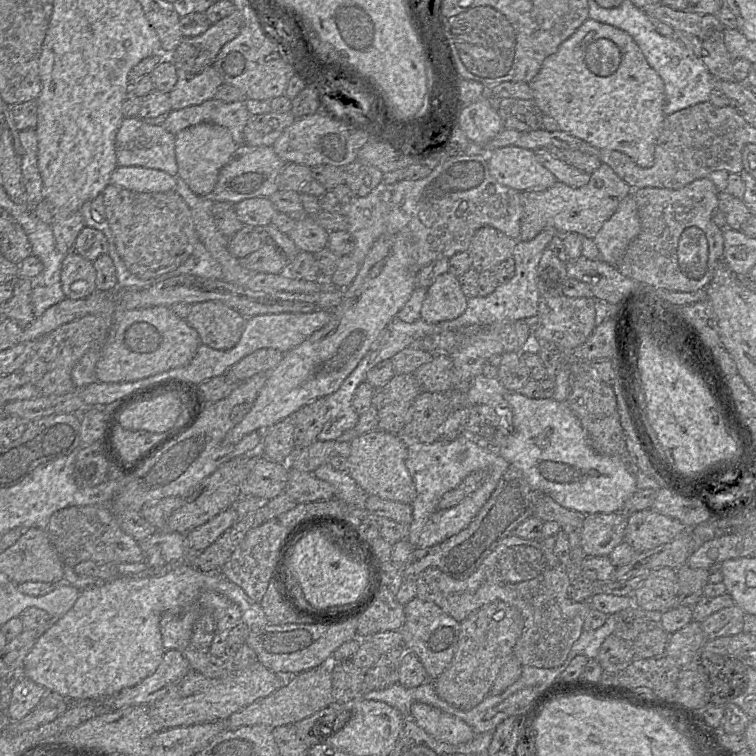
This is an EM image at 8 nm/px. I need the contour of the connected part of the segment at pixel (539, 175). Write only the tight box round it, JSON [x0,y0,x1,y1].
[487,147,557,192]

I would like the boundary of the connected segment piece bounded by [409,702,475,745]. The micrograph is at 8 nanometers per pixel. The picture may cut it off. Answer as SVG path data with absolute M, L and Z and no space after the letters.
M413 703L409 718L441 742L463 744L475 737L472 728L463 720L425 703Z

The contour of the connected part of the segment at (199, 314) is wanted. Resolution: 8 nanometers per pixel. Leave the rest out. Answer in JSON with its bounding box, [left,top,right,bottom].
[186,301,246,350]

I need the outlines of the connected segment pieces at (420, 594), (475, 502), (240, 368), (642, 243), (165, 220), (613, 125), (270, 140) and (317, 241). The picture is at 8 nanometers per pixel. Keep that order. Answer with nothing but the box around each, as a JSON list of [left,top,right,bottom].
[[416,535,591,668],[404,435,509,548],[224,349,284,382],[616,178,724,292],[103,184,199,278],[529,18,666,168],[244,112,295,146],[287,217,329,253]]

